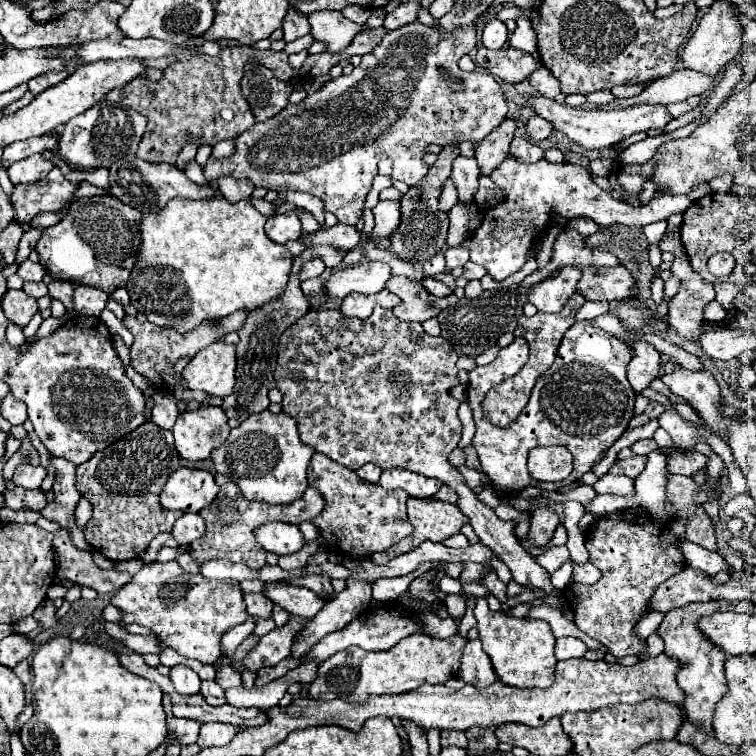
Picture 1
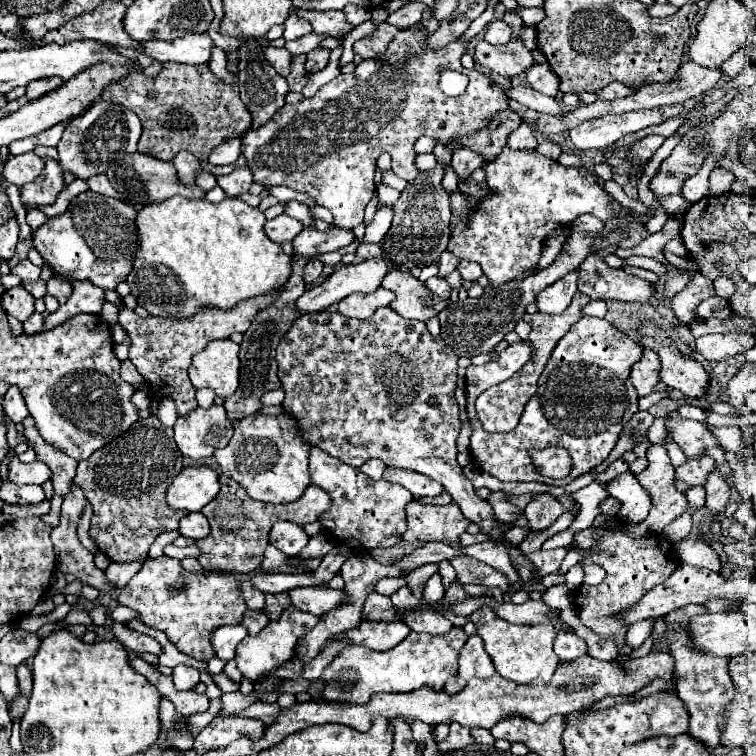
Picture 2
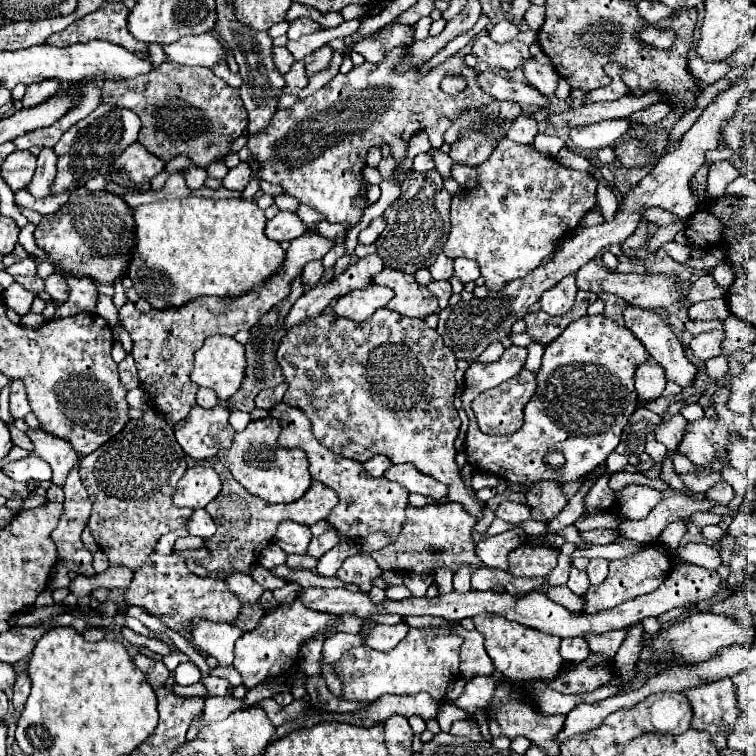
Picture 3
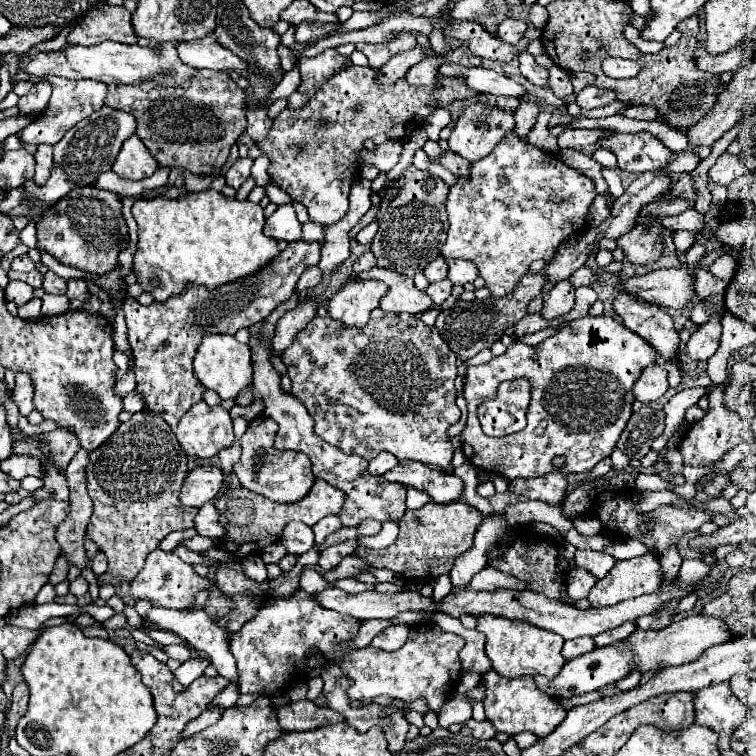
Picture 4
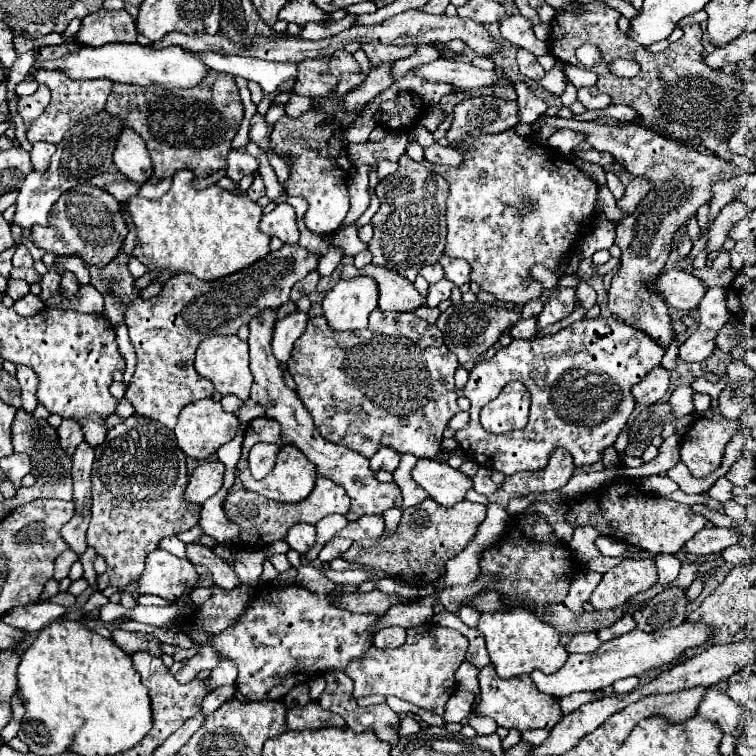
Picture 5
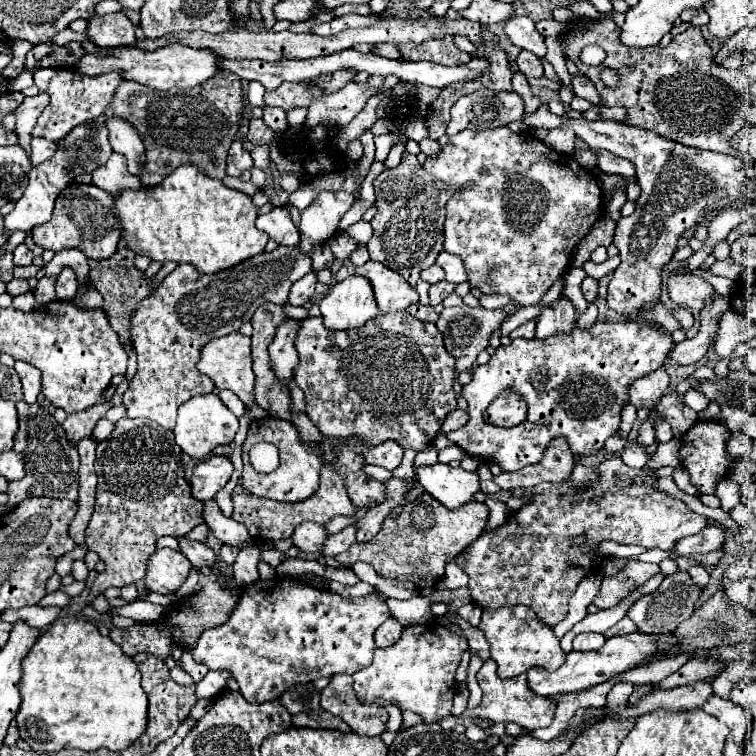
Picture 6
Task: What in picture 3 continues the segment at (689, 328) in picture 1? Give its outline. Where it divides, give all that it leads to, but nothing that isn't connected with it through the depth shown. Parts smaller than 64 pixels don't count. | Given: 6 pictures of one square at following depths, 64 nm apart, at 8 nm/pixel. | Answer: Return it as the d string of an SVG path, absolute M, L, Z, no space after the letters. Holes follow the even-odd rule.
M702 274L696 282L690 284L690 290L680 304L690 308L696 302L710 300L710 298L722 298L722 296L724 296L724 290L714 282L714 278L710 274Z

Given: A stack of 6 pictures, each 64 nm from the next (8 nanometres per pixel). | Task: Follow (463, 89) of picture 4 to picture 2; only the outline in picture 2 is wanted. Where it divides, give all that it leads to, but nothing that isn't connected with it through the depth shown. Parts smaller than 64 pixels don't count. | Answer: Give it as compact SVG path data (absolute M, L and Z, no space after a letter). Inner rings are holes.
M422 28L400 30L380 56L362 60L352 74L336 76L312 98L304 98L296 104L286 104L266 124L256 130L248 130L242 136L242 154L246 158L246 166L254 174L254 182L262 186L288 186L296 192L306 192L316 198L318 206L324 206L334 214L334 224L352 230L362 222L364 208L374 194L372 188L376 160L380 154L388 152L394 173L411 182L420 174L415 162L417 154L414 152L414 144L420 136L430 136L436 142L448 146L462 136L484 130L498 112L508 108L504 92L484 72L462 68L460 58L466 52L468 42L454 40L444 48L428 48L428 36L428 30ZM442 68L462 72L470 78L470 84L462 96L450 98L440 90L438 80Z

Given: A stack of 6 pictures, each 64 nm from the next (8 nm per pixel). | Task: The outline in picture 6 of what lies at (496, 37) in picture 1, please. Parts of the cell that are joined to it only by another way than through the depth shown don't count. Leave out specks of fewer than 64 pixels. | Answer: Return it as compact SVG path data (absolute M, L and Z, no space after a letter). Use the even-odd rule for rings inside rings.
M512 16L506 26L504 34L510 38L510 42L518 48L534 52L538 58L546 56L546 44L544 38L536 32L534 22L528 16Z

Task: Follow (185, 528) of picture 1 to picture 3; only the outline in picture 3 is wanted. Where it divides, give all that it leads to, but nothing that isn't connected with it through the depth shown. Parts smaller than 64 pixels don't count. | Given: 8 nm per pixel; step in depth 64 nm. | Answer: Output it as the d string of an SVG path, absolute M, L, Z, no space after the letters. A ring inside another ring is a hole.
M204 508L194 510L192 516L186 522L186 530L192 536L200 536L200 538L208 538L212 536L212 532L216 532L216 524L212 524L212 518L208 516L208 512Z

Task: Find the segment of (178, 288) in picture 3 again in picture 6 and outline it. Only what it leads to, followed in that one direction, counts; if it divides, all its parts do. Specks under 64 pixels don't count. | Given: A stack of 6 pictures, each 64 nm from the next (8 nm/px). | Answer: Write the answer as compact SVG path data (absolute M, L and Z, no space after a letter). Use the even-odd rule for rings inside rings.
M194 166L176 168L172 176L168 176L156 188L140 188L140 192L122 192L114 204L120 224L122 224L122 238L126 240L128 248L140 256L148 256L150 260L158 262L176 262L176 264L192 264L200 274L216 274L228 270L256 254L262 254L268 242L268 234L256 228L258 208L252 204L252 198L226 188L220 180L212 180L208 176L200 176Z

